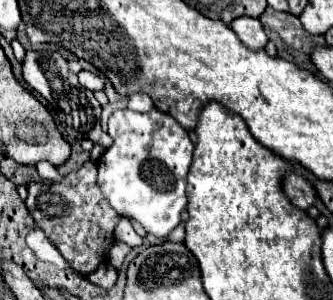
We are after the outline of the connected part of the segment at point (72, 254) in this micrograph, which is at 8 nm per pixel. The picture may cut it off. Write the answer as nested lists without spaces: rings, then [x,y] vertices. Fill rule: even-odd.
[[[86,161],[82,169],[68,173],[60,183],[30,183],[26,207],[32,213],[36,225],[56,245],[70,267],[82,275],[90,275],[108,259],[108,251],[114,245],[116,211],[108,205],[96,183],[98,167],[94,161]]]

